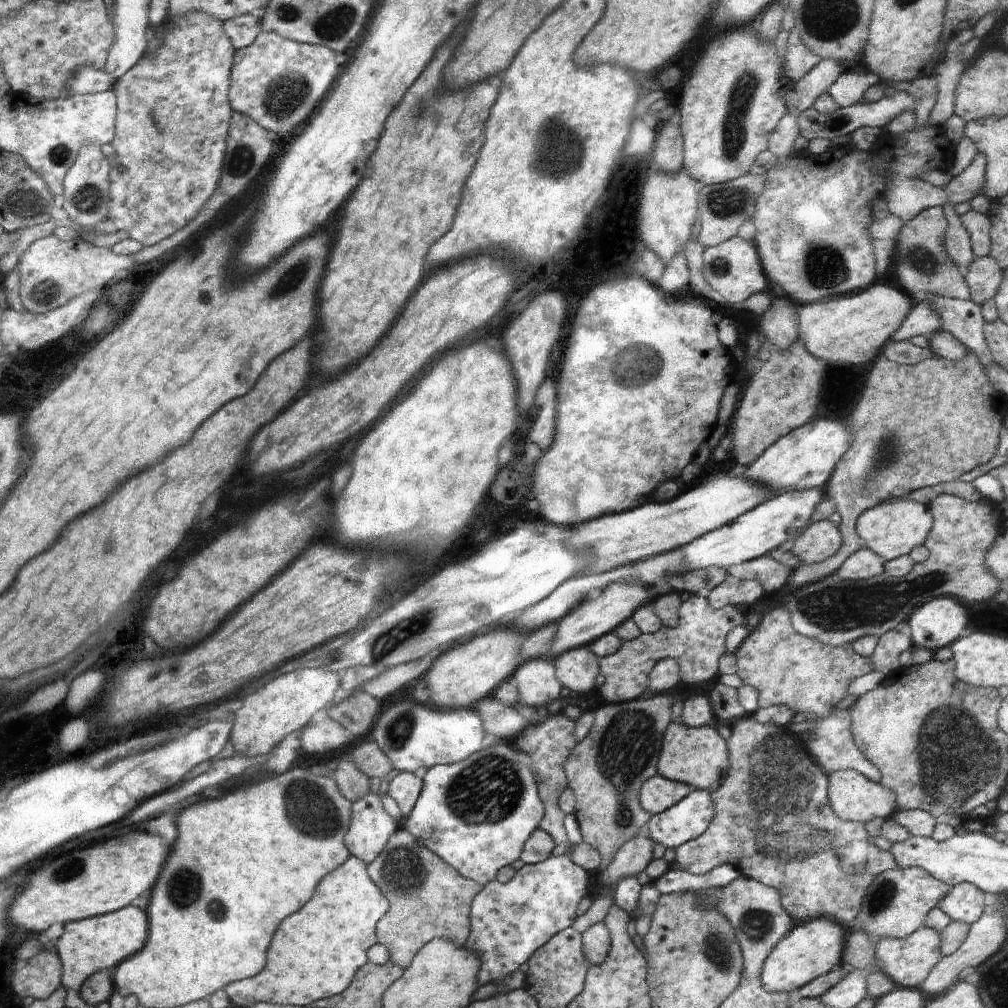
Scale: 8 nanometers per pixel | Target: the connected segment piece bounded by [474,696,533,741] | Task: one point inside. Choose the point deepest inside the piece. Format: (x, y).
(502, 722)

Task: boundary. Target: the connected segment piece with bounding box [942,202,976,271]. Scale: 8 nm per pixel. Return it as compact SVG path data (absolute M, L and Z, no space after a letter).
M946 202L942 208L945 211L946 220L949 222L945 240L946 252L950 254L954 264L958 264L962 271L966 271L976 258L973 253L972 238L965 225L962 224L961 215L956 212L956 204Z

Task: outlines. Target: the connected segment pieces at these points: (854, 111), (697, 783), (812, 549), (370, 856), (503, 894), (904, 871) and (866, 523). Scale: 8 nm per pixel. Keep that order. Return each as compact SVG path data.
M898 91L894 96L883 96L880 100L874 101L872 104L858 104L838 107L832 114L822 114L818 112L814 107L805 110L798 116L798 128L800 134L806 138L806 140L814 140L814 138L826 138L826 140L832 140L841 136L850 135L854 130L862 128L864 126L877 126L884 128L885 125L893 118L896 118L900 112L904 110L910 110L914 112L916 108L916 100L912 95Z
M680 720L670 722L666 728L662 744L660 762L657 764L658 774L684 784L690 784L698 790L714 792L721 788L722 778L728 770L728 747L726 739L720 738L710 725L692 727L686 726Z
M826 518L800 532L789 551L796 554L802 564L816 564L837 554L842 546L842 537L838 528Z
M374 793L364 794L358 800L358 808L354 808L354 828L350 828L350 852L356 858L370 864L382 851L386 843L396 832L396 824L382 808L380 795Z
M566 854L550 855L538 864L526 864L515 871L514 878L502 884L497 880L486 883L470 904L471 931L466 939L464 948L472 950L478 960L482 960L481 971L478 972L478 985L498 982L502 984L510 972L518 971L530 956L537 952L537 948L544 946L557 934L558 930L565 930L572 926L576 918L576 908L580 900L588 894L588 874L581 865L574 864Z
M908 867L882 871L862 899L861 911L855 920L854 930L873 934L880 938L906 938L923 925L926 914L939 906L949 894L951 886L937 877L930 876L922 868Z
M896 498L896 501L876 504L866 508L857 520L857 532L866 549L872 550L888 562L898 556L907 555L912 548L925 543L934 524L933 512L928 504L914 499Z

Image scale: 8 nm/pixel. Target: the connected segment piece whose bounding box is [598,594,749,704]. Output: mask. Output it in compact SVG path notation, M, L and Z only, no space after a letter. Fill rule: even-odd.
M698 594L681 604L680 623L676 628L662 626L653 633L640 633L635 639L623 641L618 652L602 657L601 671L606 678L598 692L606 703L625 703L648 694L648 676L662 658L672 658L681 669L681 680L686 684L704 684L719 672L720 656L727 652L726 636L733 626L749 623L749 619L734 606L714 610L707 598Z

